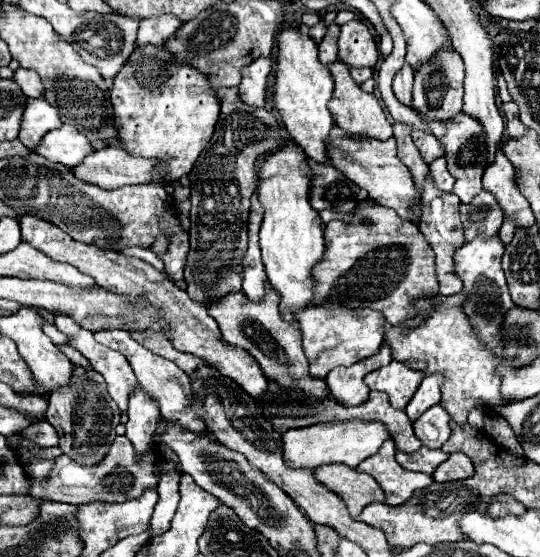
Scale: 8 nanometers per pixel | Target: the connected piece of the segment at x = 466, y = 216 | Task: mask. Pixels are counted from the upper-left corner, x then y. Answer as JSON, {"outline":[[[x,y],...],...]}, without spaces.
{"outline":[[[480,191],[472,203],[460,205],[460,215],[464,223],[466,241],[472,241],[476,235],[496,235],[502,221],[504,211],[498,199],[490,191]]]}

